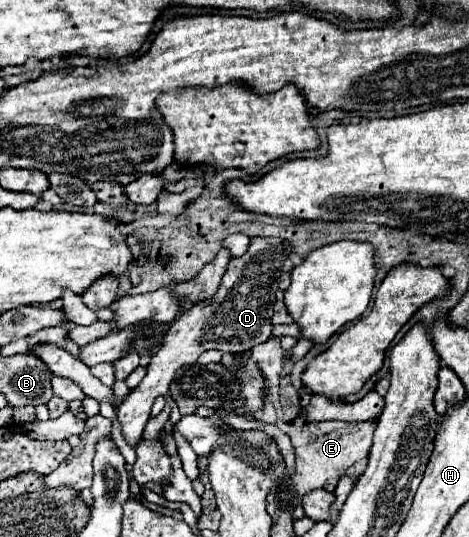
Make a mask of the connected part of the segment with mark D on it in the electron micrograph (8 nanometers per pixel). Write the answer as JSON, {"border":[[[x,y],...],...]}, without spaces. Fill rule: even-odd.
{"border":[[[250,238],[250,246],[246,250],[244,256],[240,258],[232,258],[228,264],[226,274],[222,276],[220,288],[216,290],[216,294],[208,300],[196,302],[194,306],[190,306],[188,310],[184,310],[168,328],[168,332],[164,334],[164,340],[158,348],[158,352],[152,356],[150,364],[148,364],[148,374],[144,376],[144,380],[138,384],[136,390],[132,390],[126,400],[118,406],[116,416],[118,422],[122,426],[122,436],[128,442],[128,446],[136,446],[136,442],[142,438],[142,430],[150,418],[150,408],[154,404],[156,396],[162,396],[168,392],[168,386],[174,378],[174,372],[184,366],[184,362],[196,362],[198,356],[206,350],[222,350],[222,352],[246,352],[256,344],[266,342],[272,336],[274,324],[272,324],[272,312],[274,312],[274,302],[276,302],[276,292],[278,292],[278,282],[280,276],[288,270],[292,270],[292,256],[294,256],[294,246],[288,240],[282,238]]]}

